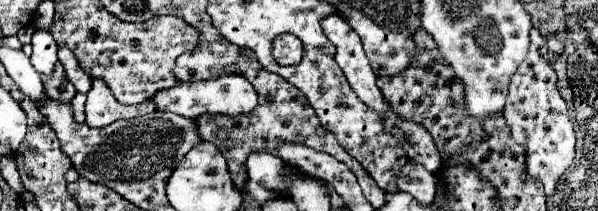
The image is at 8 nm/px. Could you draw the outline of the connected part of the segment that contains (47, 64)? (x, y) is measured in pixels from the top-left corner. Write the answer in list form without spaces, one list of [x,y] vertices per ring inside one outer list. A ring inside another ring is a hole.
[[[37,30],[31,40],[33,54],[31,54],[31,64],[41,76],[51,76],[55,62],[57,62],[57,44],[53,36],[47,34],[47,30]]]

